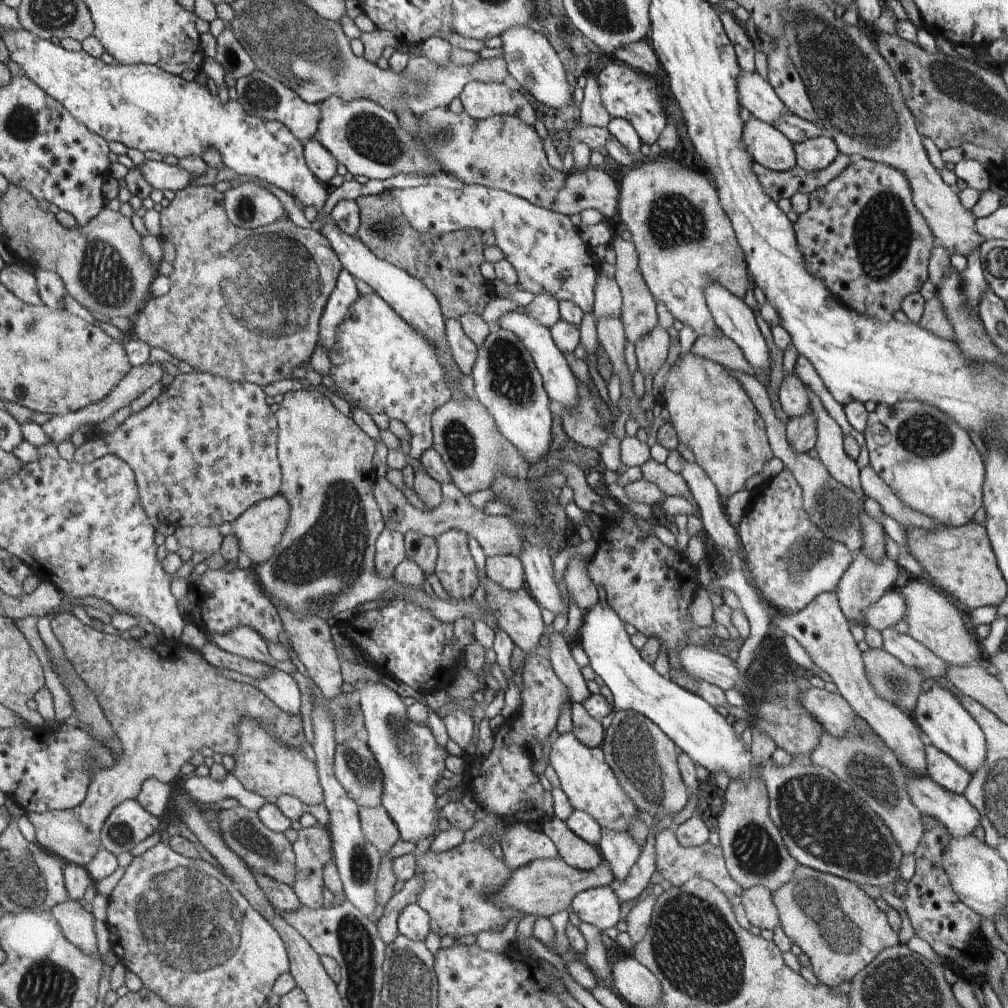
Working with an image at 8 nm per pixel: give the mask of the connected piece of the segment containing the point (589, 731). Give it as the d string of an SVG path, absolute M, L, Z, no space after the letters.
M571 703L572 734L588 747L600 747L604 740L606 723L592 718L582 703Z

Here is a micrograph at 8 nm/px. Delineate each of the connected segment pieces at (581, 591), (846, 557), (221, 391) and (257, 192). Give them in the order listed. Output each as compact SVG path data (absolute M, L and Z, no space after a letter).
M580 554L574 555L568 566L565 570L566 575L564 575L567 592L574 600L576 607L585 613L599 601L596 584L588 578L587 563L582 561Z
M785 466L775 477L762 482L749 493L750 500L737 527L739 528L737 535L745 554L747 568L755 581L754 586L766 600L769 608L774 608L783 615L795 615L819 594L836 592L841 576L855 559L855 553L850 552L843 542L825 538L822 530L811 521L803 505L801 486L792 471Z
M194 370L191 374L180 373L149 406L128 416L112 433L98 431L98 434L86 437L84 443L75 448L73 460L90 464L100 457L117 455L135 469L144 510L152 518L175 527L218 527L242 517L257 502L283 494L283 466L278 457L280 423L272 404L268 390L256 383L230 383L220 375Z
M253 183L230 187L224 196L226 215L237 227L257 229L288 217L273 193Z

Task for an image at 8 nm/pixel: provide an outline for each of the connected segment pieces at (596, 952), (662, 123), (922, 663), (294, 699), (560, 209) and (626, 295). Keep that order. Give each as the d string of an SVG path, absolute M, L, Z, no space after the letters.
M581 922L579 924L580 932L587 942L587 949L583 954L584 964L591 969L599 983L612 983L612 974L610 974L610 964L608 964L607 951L602 943L602 931L593 924Z
M608 65L597 78L602 104L611 118L623 118L632 123L639 133L642 142L654 144L666 126L666 114L660 100L660 86L656 82L648 82L640 76L640 72L632 71L624 66Z
M886 627L881 633L886 652L899 658L906 666L918 667L927 679L933 678L936 683L942 684L948 666L946 661L914 637L902 634L894 627Z
M277 667L271 669L258 679L258 689L275 702L278 710L300 713L300 694L298 683L290 675Z
M588 166L569 172L567 185L556 197L551 209L557 213L578 214L582 210L597 210L602 217L616 219L618 216L618 184L608 168Z
M622 237L614 238L612 248L616 252L615 279L620 287L623 303L621 306L621 318L627 339L634 345L639 342L641 336L648 334L656 325L659 324L657 313L657 302L645 283L639 267L639 256L633 241L627 241Z

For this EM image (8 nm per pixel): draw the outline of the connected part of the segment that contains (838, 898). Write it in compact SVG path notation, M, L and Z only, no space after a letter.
M798 865L793 877L773 892L775 905L779 911L779 925L792 944L800 946L808 955L808 962L820 981L827 987L835 987L842 982L851 982L865 966L868 966L884 949L899 943L898 934L892 930L887 916L878 909L874 900L859 888L856 883L835 877L830 873L821 873L806 865Z

